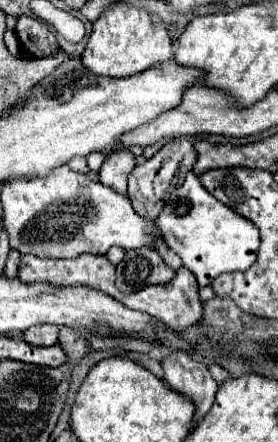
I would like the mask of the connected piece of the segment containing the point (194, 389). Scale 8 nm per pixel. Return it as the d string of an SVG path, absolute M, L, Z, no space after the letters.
M183 350L167 356L163 360L163 370L165 370L165 380L171 386L171 390L179 392L181 396L193 402L195 406L193 426L197 426L203 414L211 410L219 384L211 378L211 372L203 362L193 360Z

